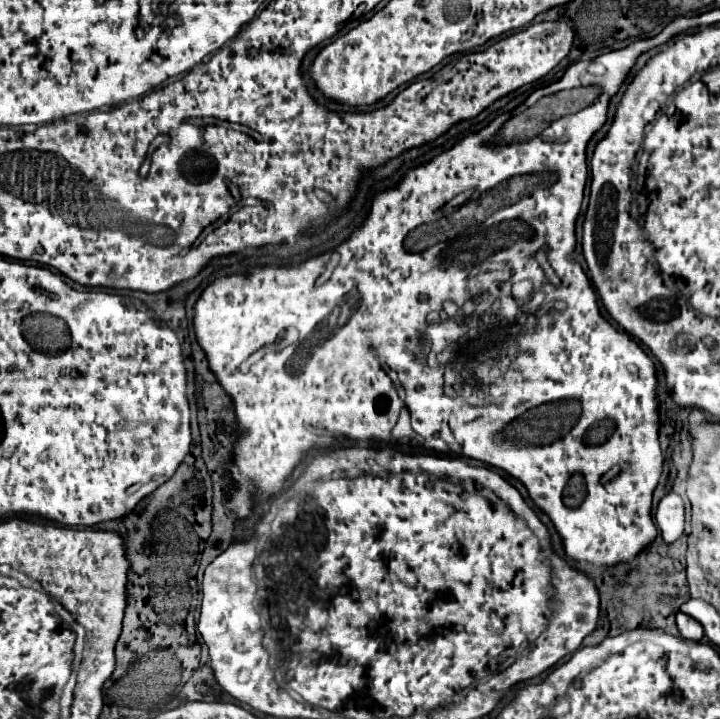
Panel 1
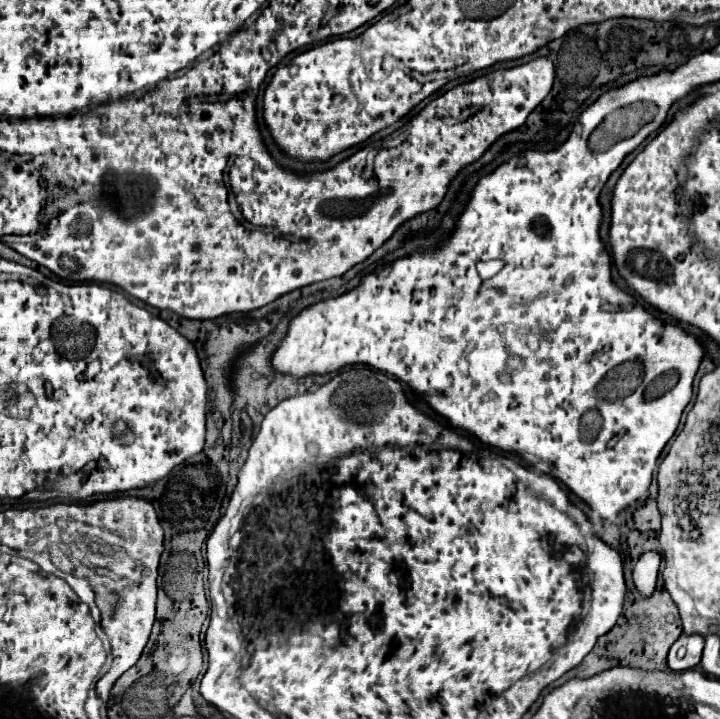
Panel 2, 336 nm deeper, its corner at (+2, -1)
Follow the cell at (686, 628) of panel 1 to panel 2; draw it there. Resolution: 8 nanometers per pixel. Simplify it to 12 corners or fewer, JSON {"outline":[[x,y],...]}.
{"outline":[[680,636],[668,652],[668,668],[682,672],[702,658],[702,636]]}

